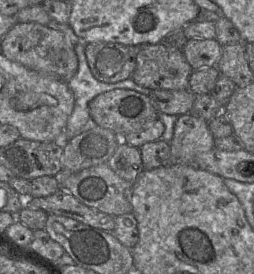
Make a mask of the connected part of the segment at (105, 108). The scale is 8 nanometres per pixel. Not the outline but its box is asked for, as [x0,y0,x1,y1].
[88,89,159,137]

